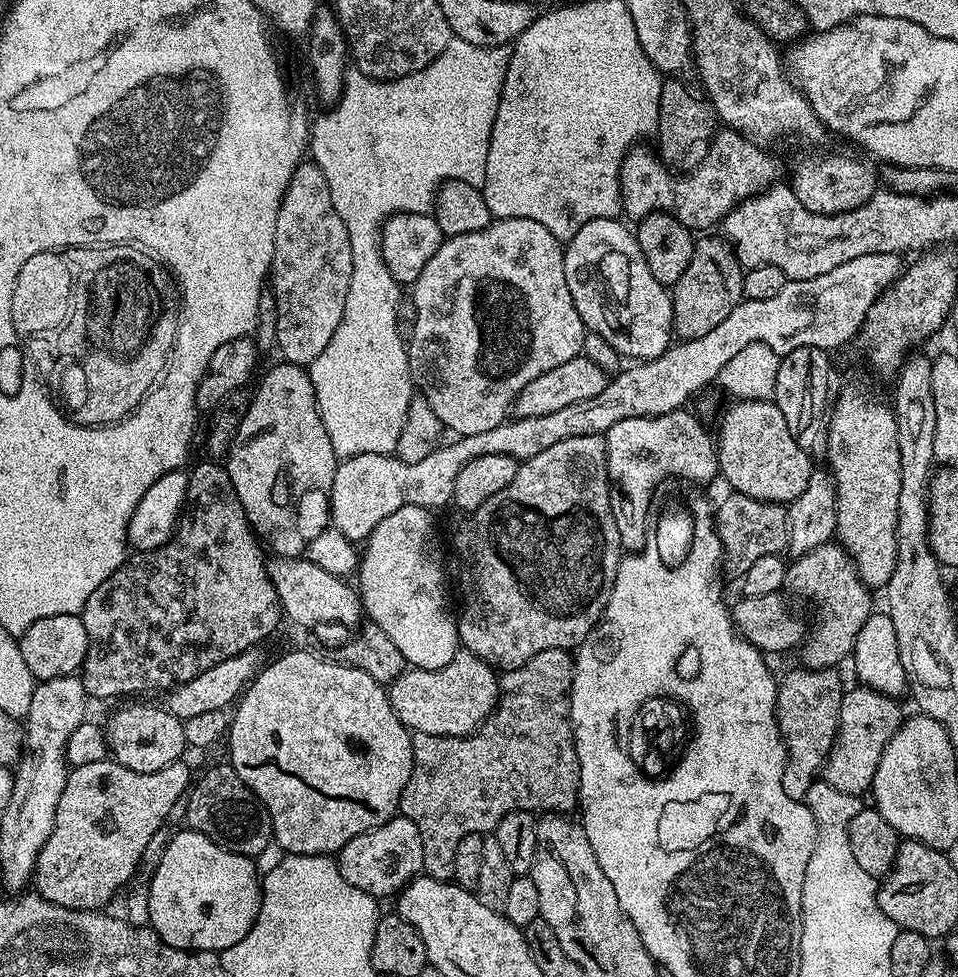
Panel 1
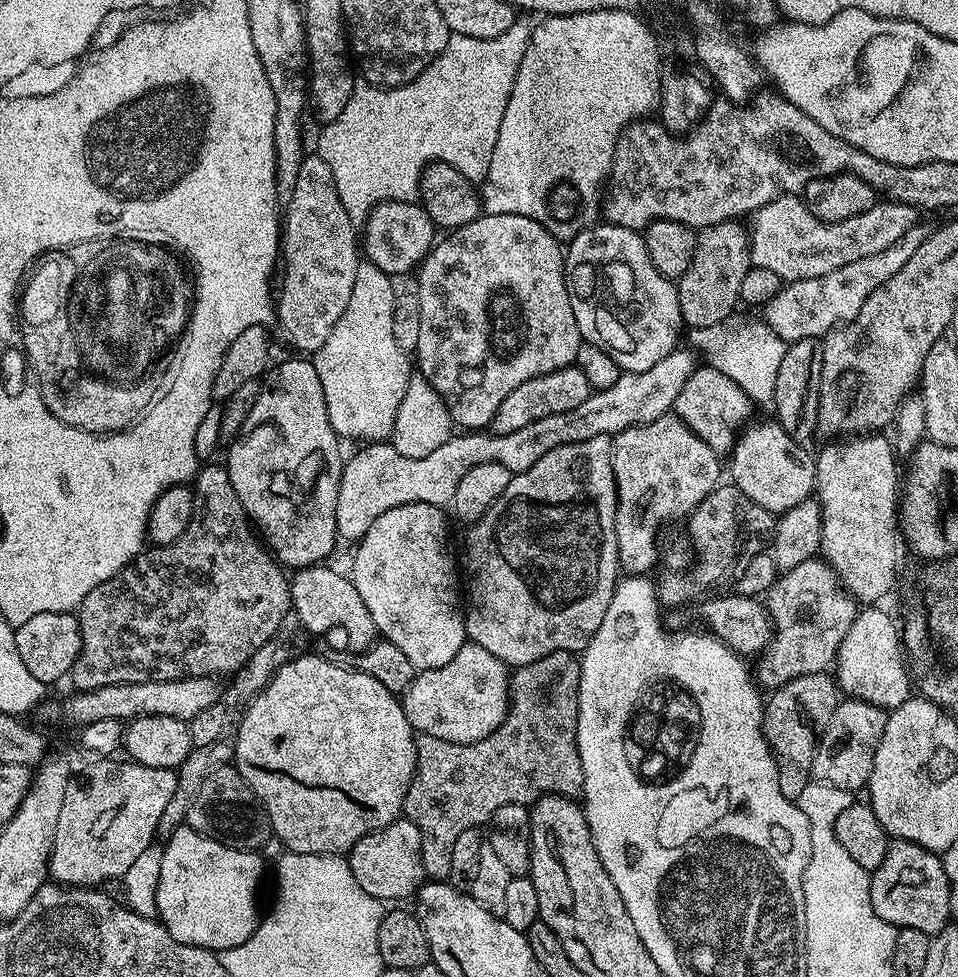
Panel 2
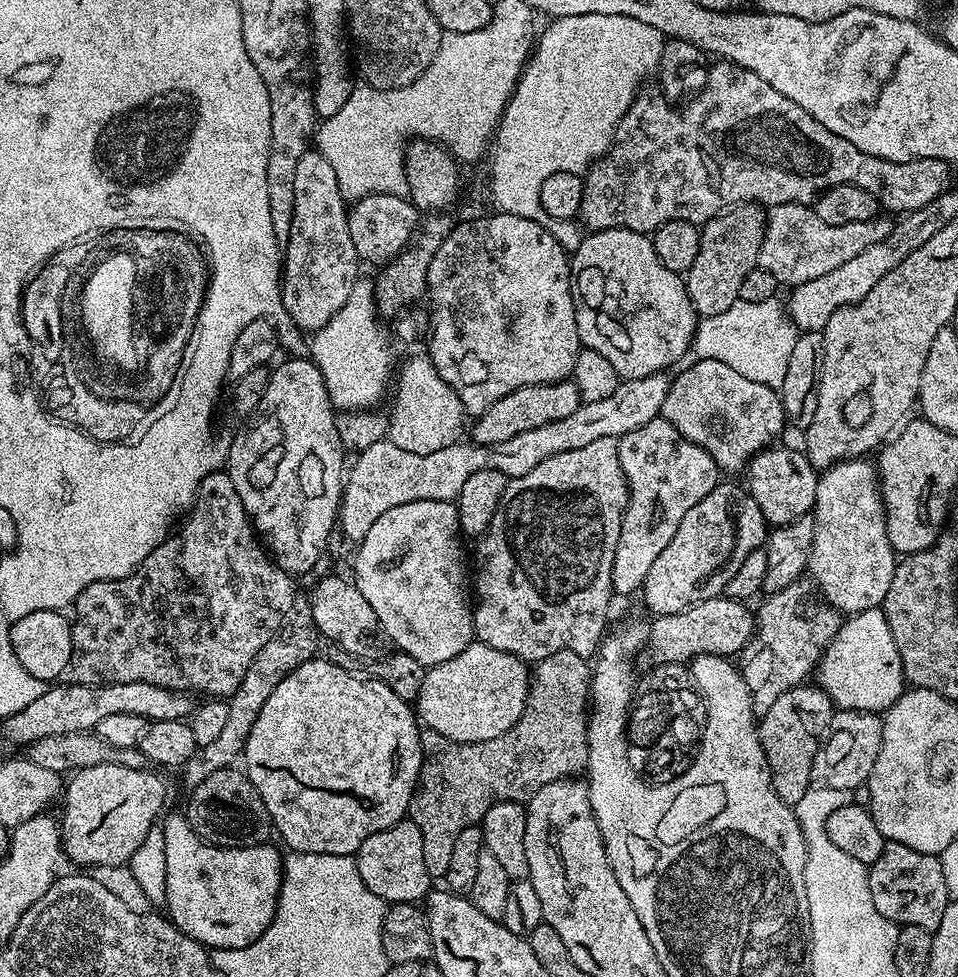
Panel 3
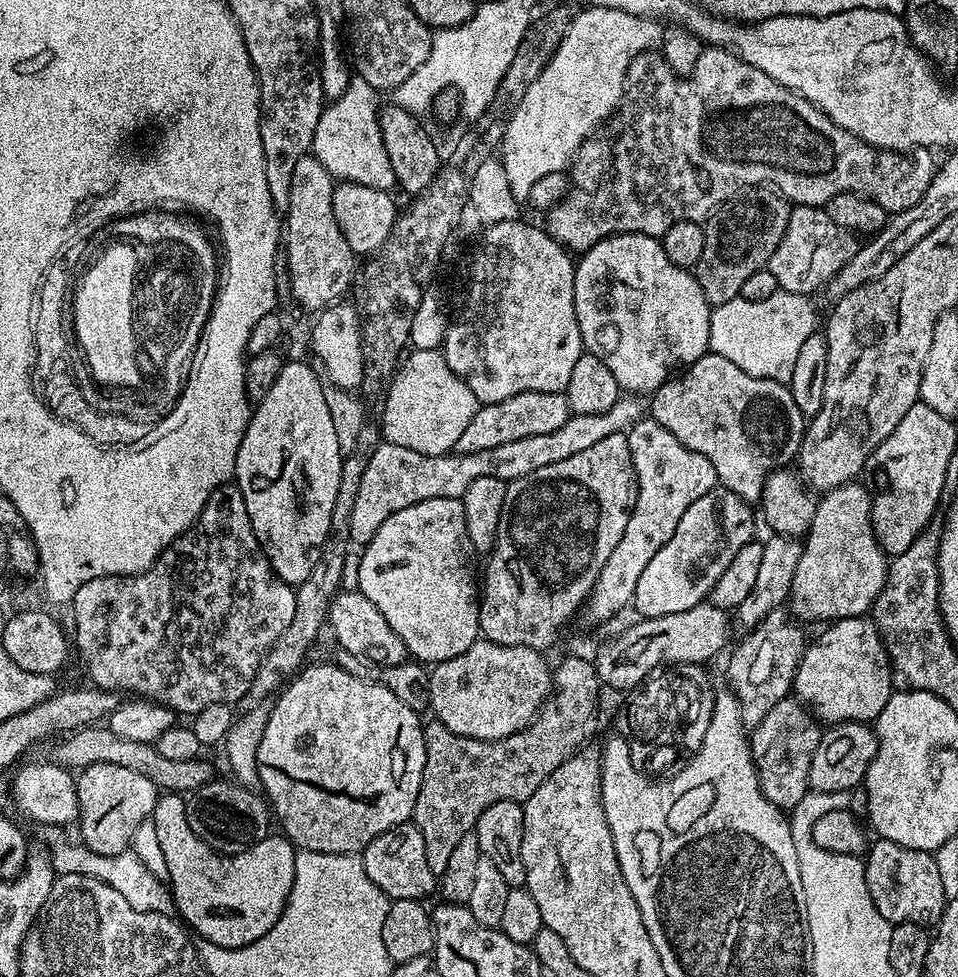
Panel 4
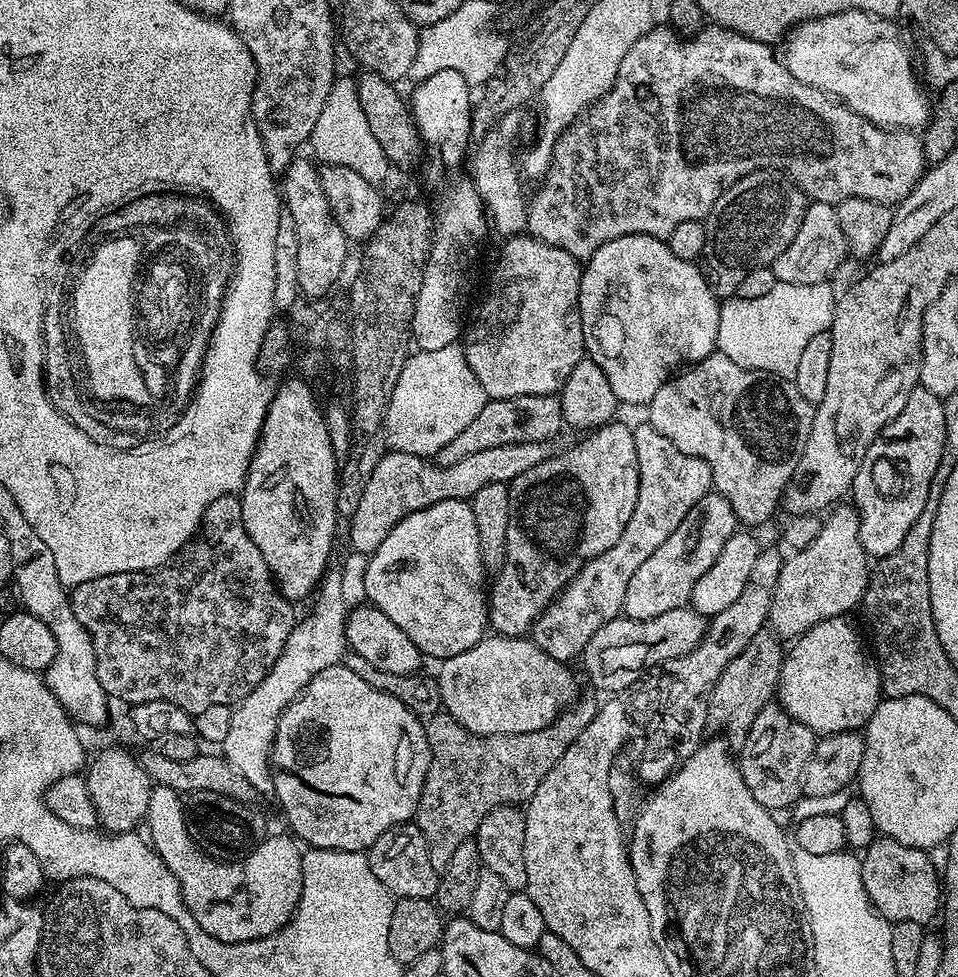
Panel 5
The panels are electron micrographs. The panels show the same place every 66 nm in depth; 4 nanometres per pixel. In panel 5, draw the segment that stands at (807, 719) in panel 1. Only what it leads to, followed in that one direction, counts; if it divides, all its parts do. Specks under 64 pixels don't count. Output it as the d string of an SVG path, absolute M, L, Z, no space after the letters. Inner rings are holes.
M773 702L762 706L762 710L758 710L758 718L754 718L754 726L750 726L750 730L744 738L743 748L739 749L738 752L740 773L746 782L746 786L750 786L750 794L754 794L754 802L758 802L769 810L777 810L776 808L791 809L792 805L802 795L800 779L804 773L806 762L810 762L810 758L814 754L817 739L817 733L811 732L806 726L802 726L802 722L795 720L785 708L780 707L779 703Z

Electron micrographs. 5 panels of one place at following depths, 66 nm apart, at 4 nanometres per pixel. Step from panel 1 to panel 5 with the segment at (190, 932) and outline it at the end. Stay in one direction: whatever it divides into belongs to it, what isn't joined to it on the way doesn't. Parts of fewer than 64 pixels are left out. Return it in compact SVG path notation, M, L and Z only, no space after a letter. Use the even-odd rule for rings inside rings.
M155 785L150 794L146 834L153 850L160 855L166 862L166 866L178 878L186 906L190 914L194 914L194 922L198 922L198 926L202 926L206 934L231 944L266 938L282 930L282 926L289 924L292 921L292 915L296 913L298 898L304 889L302 886L304 852L301 841L291 834L272 836L269 840L267 837L261 839L255 850L246 857L239 860L216 860L212 856L205 856L203 850L194 842L184 822L185 811L186 804L181 793L170 790L170 786Z

